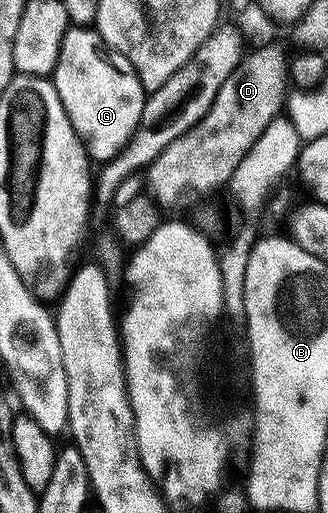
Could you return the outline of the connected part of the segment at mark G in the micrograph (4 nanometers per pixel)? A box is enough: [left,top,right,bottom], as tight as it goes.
[53,27,145,162]

